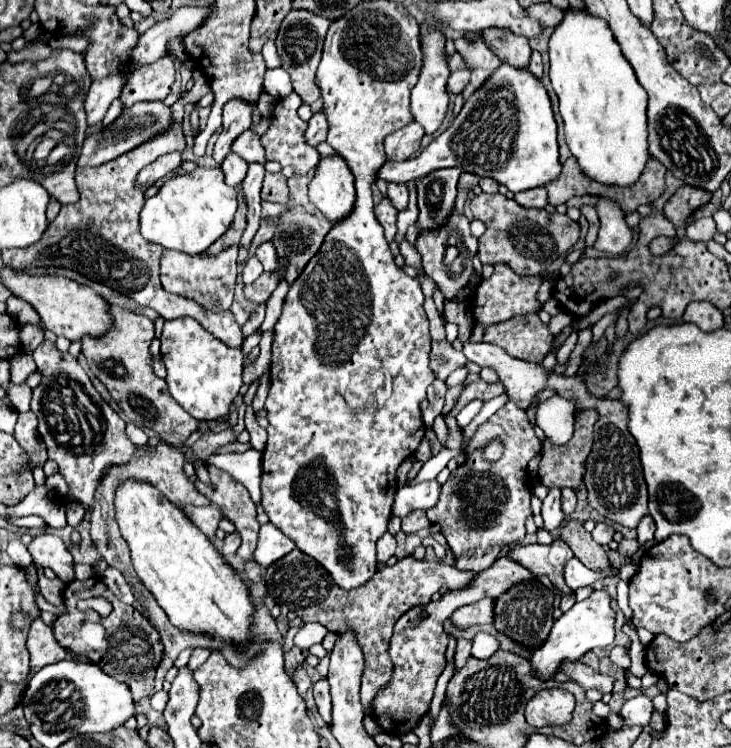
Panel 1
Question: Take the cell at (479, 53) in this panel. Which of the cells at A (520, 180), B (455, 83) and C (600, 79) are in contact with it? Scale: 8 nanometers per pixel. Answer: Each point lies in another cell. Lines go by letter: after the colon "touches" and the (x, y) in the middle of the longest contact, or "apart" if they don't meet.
A: touches (484, 83)
B: touches (469, 79)
C: apart

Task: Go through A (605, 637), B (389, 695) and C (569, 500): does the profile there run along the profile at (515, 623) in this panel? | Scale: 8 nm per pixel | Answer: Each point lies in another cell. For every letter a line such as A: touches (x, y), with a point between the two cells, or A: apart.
A: touches (548, 634)
B: touches (512, 584)
C: apart

